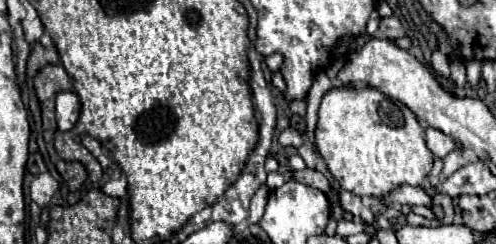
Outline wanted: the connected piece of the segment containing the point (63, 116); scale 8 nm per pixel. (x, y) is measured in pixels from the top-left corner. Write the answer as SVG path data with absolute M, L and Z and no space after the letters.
M73 92L57 94L57 126L61 132L69 132L79 118L79 98Z

